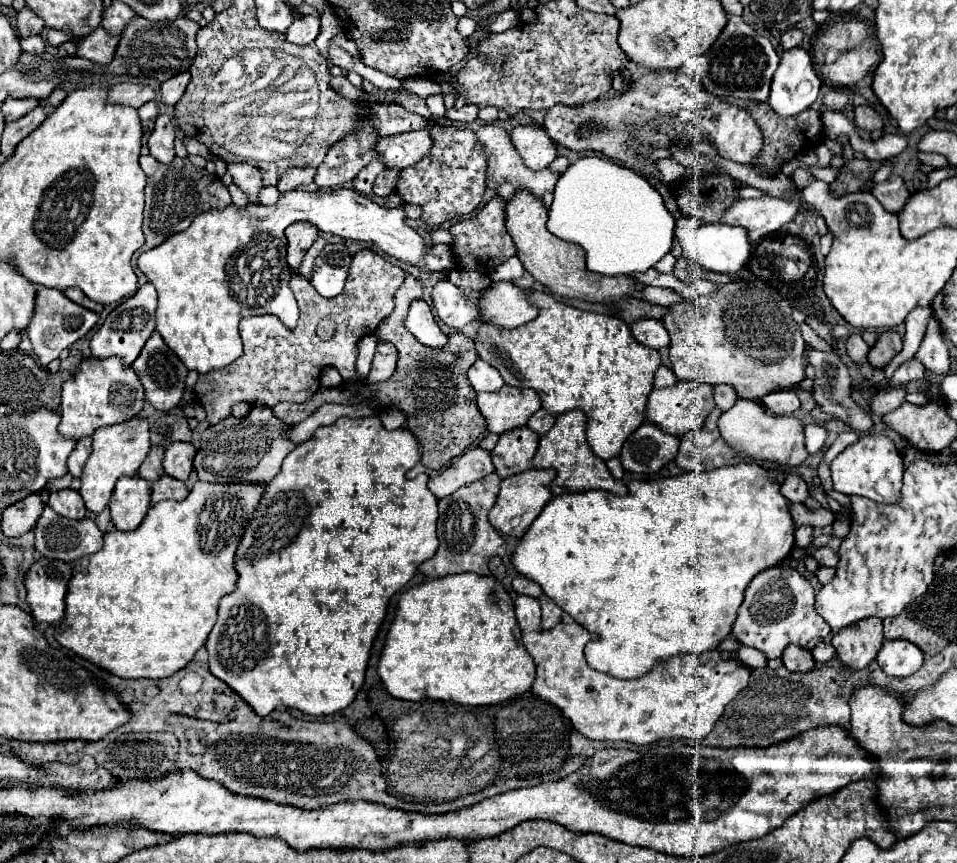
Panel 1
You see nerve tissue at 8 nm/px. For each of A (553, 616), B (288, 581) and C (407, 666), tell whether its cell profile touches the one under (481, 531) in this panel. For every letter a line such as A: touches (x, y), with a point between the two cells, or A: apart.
A: apart
B: touches (436, 535)
C: touches (459, 573)

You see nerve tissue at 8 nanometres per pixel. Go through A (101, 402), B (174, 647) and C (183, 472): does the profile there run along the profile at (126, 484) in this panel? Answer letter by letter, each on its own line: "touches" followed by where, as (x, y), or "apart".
A: apart
B: touches (137, 527)
C: apart

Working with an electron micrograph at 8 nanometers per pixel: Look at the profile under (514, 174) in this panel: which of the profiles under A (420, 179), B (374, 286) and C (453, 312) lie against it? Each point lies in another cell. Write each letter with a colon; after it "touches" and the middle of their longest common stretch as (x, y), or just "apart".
A: touches (485, 157)
B: apart
C: apart

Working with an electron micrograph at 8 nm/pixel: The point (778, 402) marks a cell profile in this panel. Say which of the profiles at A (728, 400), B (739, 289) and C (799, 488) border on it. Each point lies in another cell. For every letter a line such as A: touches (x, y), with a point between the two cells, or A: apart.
A: apart
B: touches (778, 390)
C: apart

